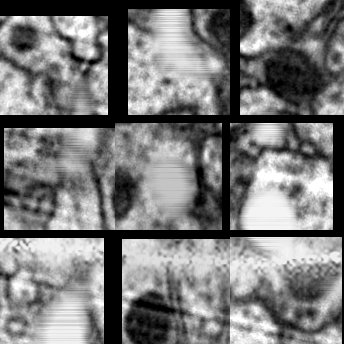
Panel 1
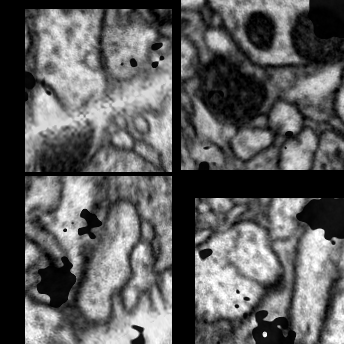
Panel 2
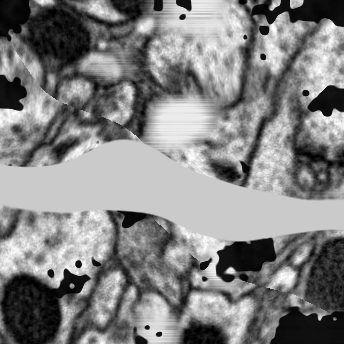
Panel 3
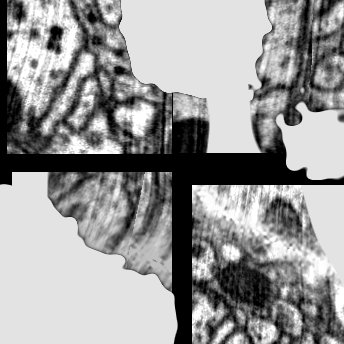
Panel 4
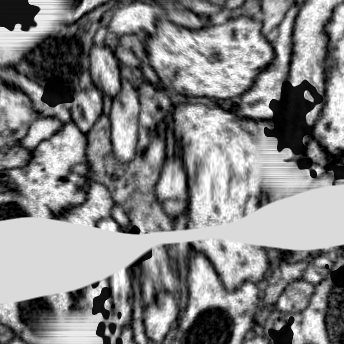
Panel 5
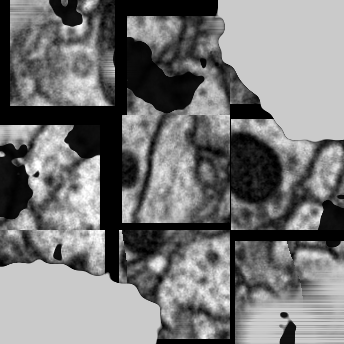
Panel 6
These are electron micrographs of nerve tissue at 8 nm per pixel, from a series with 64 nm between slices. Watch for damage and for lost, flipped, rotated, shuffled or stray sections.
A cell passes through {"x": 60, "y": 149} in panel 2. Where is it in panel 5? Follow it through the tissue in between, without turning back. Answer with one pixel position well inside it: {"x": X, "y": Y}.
{"x": 212, "y": 330}

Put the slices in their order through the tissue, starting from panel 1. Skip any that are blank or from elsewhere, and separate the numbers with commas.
1, 6, 3, 4, 5, 2

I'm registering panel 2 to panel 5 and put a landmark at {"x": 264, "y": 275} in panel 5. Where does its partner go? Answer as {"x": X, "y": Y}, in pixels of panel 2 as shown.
{"x": 105, "y": 92}

